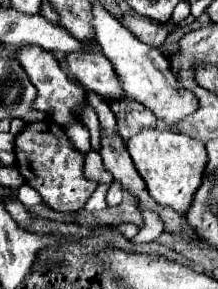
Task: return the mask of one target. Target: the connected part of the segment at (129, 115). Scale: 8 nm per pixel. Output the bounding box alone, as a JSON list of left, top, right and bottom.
[109,97,157,139]

